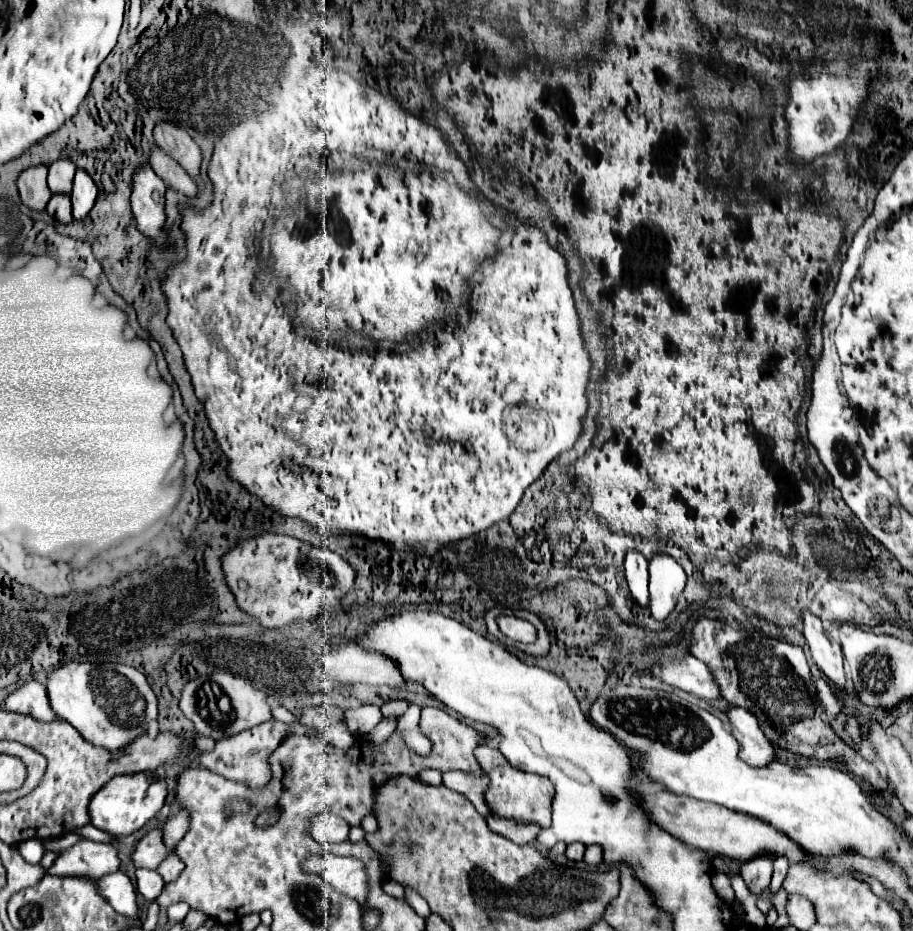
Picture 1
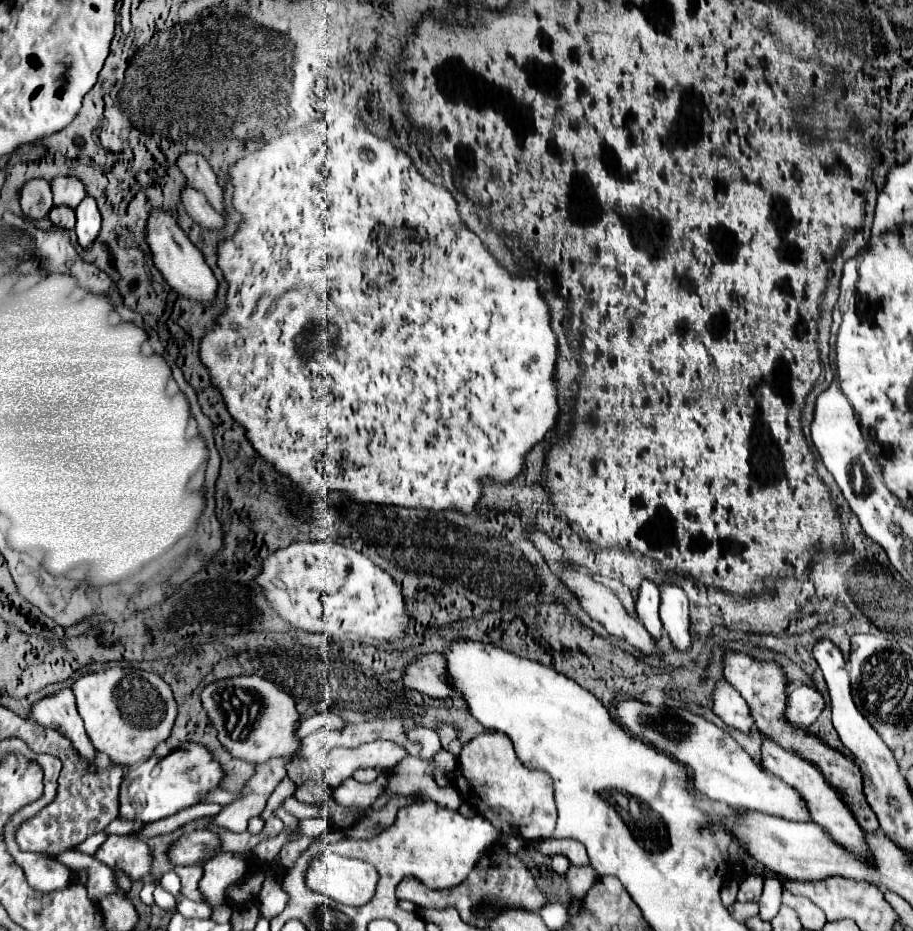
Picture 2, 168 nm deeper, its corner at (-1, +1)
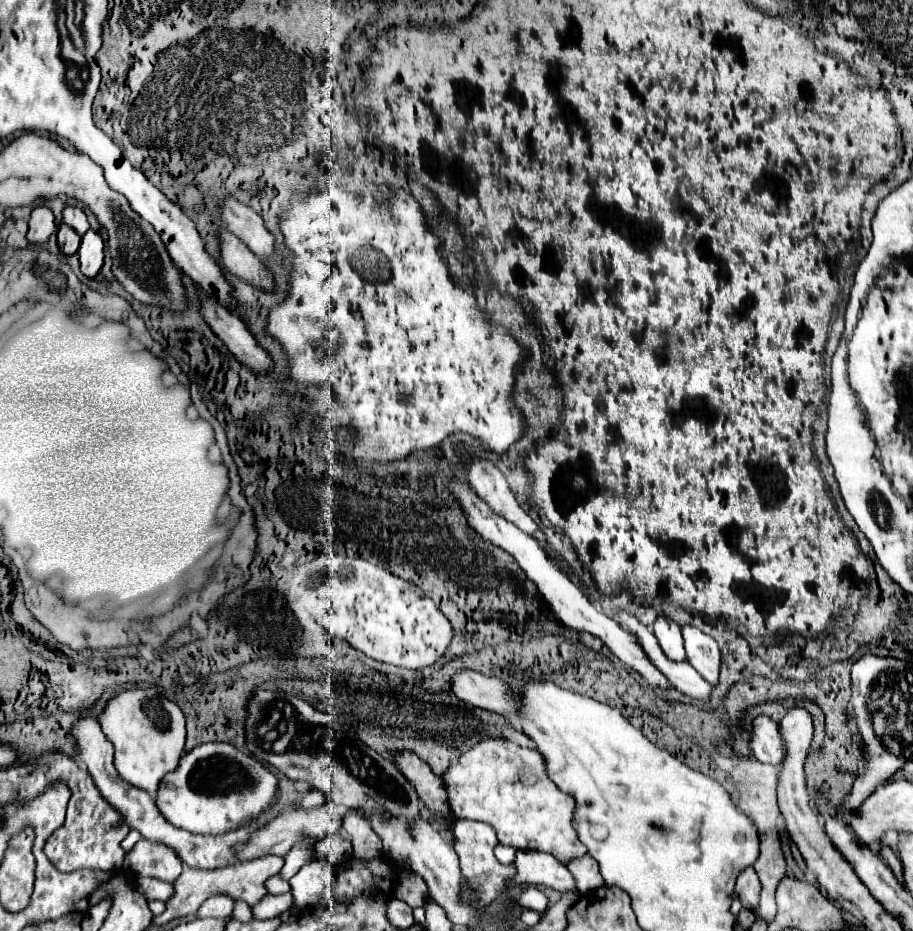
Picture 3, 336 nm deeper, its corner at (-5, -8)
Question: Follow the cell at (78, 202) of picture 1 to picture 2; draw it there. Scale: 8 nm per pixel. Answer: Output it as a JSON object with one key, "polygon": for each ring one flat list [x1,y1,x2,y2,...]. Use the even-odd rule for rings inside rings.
{"polygon":[[85,196,85,200,77,206,75,212,77,212,75,232,79,236,79,244,81,244,81,248,89,248,89,246,93,246,93,242,101,230,101,214,91,196]]}

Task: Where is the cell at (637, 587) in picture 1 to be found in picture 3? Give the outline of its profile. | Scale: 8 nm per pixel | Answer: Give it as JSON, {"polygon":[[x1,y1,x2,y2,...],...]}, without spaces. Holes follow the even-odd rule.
{"polygon":[[659,615,653,623,653,631,655,631,655,637,659,639,663,653,669,659,685,661,685,649,683,649,683,643,681,643,681,627,675,621]]}

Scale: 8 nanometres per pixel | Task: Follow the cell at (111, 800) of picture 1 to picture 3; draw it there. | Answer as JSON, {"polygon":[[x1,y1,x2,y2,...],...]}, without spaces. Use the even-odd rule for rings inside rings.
{"polygon":[[203,743,179,759,179,767,161,781,155,807,171,825,203,835,219,835,247,825,277,793,277,779,259,761,229,743]]}

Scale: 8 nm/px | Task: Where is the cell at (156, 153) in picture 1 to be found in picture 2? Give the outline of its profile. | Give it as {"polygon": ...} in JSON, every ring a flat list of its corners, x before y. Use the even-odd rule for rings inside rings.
{"polygon":[[185,188,181,200,183,200,183,206,185,206,187,214,189,214,199,226,209,228,209,230,215,230,215,232,225,226,223,216,209,206,207,198,205,198,201,192,197,192,197,190,193,190,193,188]]}

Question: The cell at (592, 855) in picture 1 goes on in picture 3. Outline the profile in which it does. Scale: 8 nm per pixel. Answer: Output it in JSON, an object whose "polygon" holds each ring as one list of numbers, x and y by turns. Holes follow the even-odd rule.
{"polygon":[[583,855,579,859,571,859,569,863,565,863,567,869,571,871,571,875,575,877,575,883,577,883,577,889,581,893,587,893,589,889,597,889,603,885,601,881,601,873,599,873,599,867,597,867,597,861,589,855]]}

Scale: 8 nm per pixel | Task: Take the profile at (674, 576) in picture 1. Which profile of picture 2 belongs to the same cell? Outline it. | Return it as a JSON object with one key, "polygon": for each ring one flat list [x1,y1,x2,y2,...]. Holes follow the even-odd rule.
{"polygon":[[661,584,661,622,665,634,679,652,689,652,693,638,689,634,689,602,685,592,675,584]]}

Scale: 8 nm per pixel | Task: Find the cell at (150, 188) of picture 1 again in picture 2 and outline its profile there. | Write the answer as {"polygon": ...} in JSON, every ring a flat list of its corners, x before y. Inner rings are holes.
{"polygon":[[155,210,149,218,149,234,147,234,147,242,153,250,153,260,155,266,161,270,161,274,165,276,165,282,183,298,195,300,201,306,207,306,209,302,213,302,215,294,217,294,217,278,213,274,213,270,205,264,203,254,189,242,189,238,183,234,183,230,177,226,175,218,169,212,163,210]]}

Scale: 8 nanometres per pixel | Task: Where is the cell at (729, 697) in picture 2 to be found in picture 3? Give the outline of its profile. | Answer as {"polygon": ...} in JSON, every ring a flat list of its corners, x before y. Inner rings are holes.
{"polygon":[[757,715,751,723,751,741,749,749,755,755,757,761,761,763,771,763,779,767,781,757,783,757,783,745,781,737,777,733,777,723,765,715]]}

